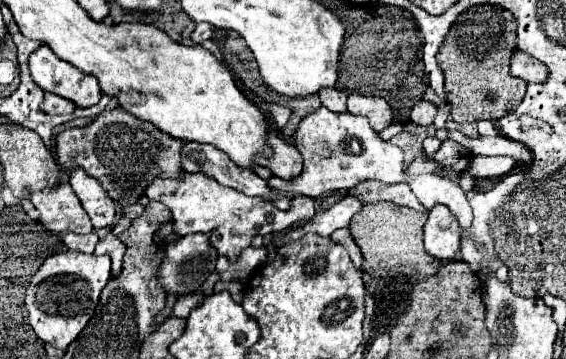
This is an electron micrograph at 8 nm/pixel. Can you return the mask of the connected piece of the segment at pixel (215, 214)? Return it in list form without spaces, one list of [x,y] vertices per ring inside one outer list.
[[[182,173],[176,179],[160,179],[156,177],[146,187],[146,197],[156,199],[164,203],[172,219],[176,223],[174,233],[178,235],[190,235],[190,233],[210,233],[210,241],[216,247],[220,255],[226,255],[228,259],[236,259],[242,249],[250,247],[254,235],[266,235],[276,233],[300,219],[314,217],[314,199],[310,197],[294,197],[292,209],[278,211],[270,201],[262,197],[248,197],[246,193],[240,193],[236,189],[224,187],[214,177],[208,177],[204,173]]]

